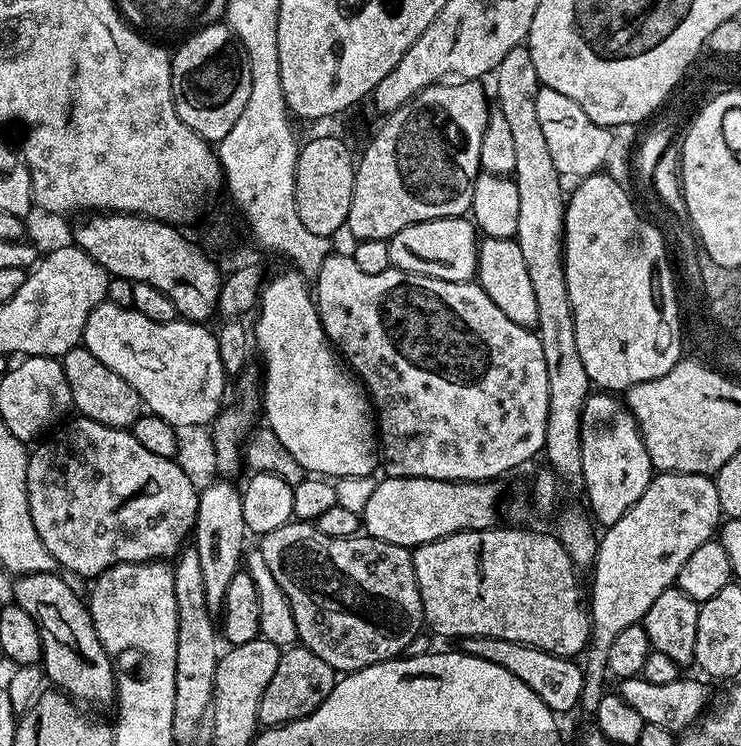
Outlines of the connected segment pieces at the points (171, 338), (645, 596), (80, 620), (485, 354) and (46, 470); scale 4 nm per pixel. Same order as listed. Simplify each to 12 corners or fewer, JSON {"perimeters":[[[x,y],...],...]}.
{"perimeters":[[[99,304],[83,347],[176,429],[211,425],[215,331]],[[653,475],[591,569],[584,707],[614,638],[722,524],[712,476]],[[56,572],[15,577],[47,683],[111,705],[116,673],[87,603]],[[322,262],[387,475],[543,453],[533,329],[479,283]],[[69,419],[28,454],[64,572],[171,561],[198,489],[131,431]]]}

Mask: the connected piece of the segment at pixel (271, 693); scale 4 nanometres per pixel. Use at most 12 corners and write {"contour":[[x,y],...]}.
{"contour":[[303,646],[281,651],[258,702],[276,728],[310,715],[338,679]]}

